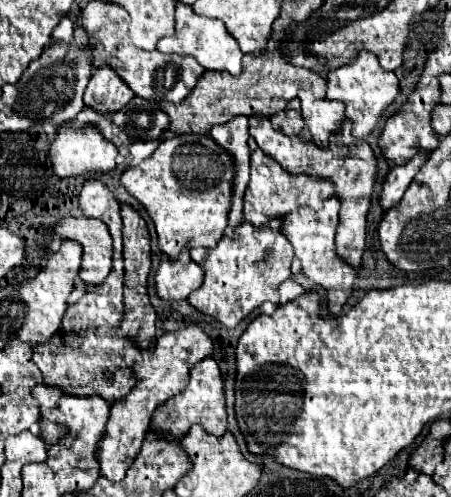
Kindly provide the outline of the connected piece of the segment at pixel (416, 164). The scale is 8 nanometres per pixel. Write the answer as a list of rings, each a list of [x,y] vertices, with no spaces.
[[[420,152],[416,154],[412,160],[408,160],[406,164],[402,166],[394,166],[384,182],[384,188],[380,192],[380,204],[382,208],[390,208],[390,206],[396,206],[400,202],[400,198],[404,196],[408,184],[412,182],[414,174],[420,170],[420,166],[430,158],[430,154],[426,152]]]

